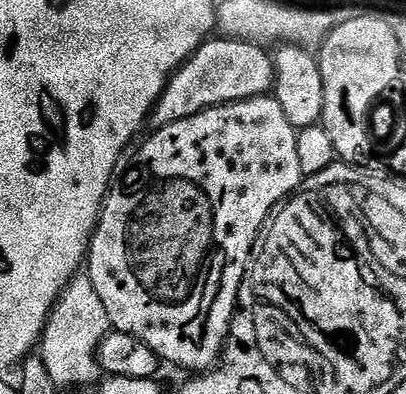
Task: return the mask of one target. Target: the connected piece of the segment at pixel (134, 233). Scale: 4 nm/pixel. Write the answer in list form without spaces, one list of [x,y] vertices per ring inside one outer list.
[[[267,95],[247,101],[233,101],[231,105],[214,105],[188,119],[180,119],[176,123],[165,125],[163,129],[154,129],[151,134],[139,147],[130,170],[111,184],[110,192],[102,202],[102,214],[98,216],[98,225],[90,239],[88,276],[92,287],[96,287],[96,295],[100,295],[100,303],[104,303],[104,311],[108,311],[111,326],[117,332],[132,335],[140,339],[140,343],[148,343],[148,347],[152,347],[152,351],[156,351],[156,355],[165,364],[167,361],[182,369],[206,371],[221,358],[226,347],[226,336],[230,333],[230,324],[238,307],[238,292],[262,224],[266,222],[273,205],[285,201],[291,193],[297,192],[304,185],[304,174],[300,171],[300,159],[296,152],[298,130],[292,123],[288,123],[288,115],[284,115],[284,107],[280,107],[277,96]]]

